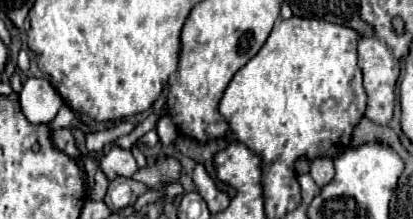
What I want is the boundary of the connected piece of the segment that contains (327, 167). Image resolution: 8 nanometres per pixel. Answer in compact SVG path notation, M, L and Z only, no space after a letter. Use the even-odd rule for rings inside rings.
M315 159L311 163L311 169L309 169L311 177L315 179L315 183L319 187L325 187L333 177L335 177L335 171L333 171L333 161L331 159Z

